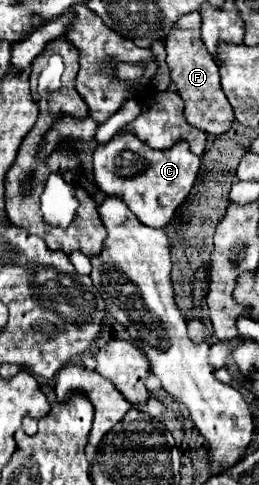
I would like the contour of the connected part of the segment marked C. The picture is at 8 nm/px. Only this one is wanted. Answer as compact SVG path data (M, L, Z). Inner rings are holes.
M116 133L108 143L94 151L94 183L104 195L120 197L128 209L148 227L164 229L170 225L176 207L188 197L200 171L200 157L188 149L186 141L178 141L170 149L152 149L138 135Z

